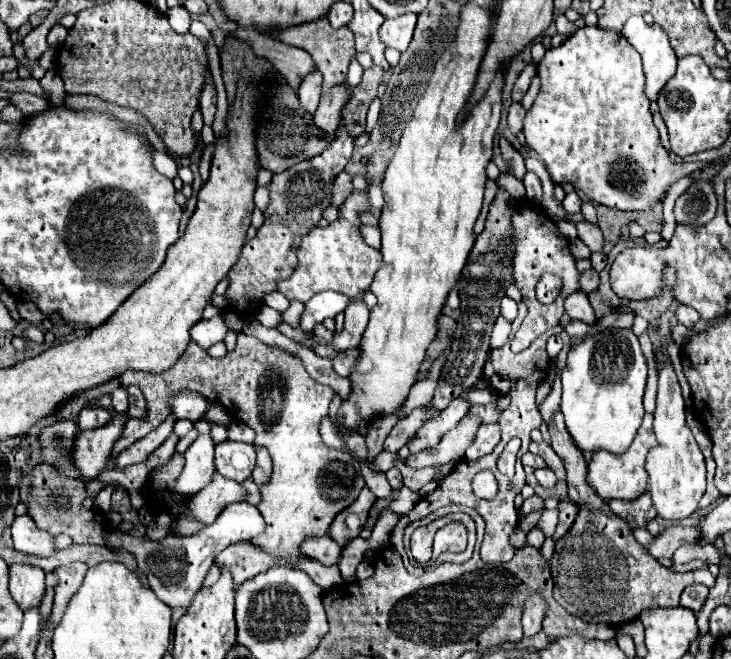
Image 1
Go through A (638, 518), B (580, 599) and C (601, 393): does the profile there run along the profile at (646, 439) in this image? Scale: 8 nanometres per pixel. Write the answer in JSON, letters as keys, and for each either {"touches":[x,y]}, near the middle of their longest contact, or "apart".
{"A":{"touches":[625,500]},"B":{"touches":[591,485]},"C":{"touches":[628,446]}}

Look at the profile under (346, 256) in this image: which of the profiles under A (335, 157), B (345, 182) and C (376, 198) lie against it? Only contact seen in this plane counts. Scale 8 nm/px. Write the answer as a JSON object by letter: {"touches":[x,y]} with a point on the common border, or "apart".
{"A":{"touches":[295,256]},"B":{"touches":[344,198]},"C":{"touches":[369,200]}}

